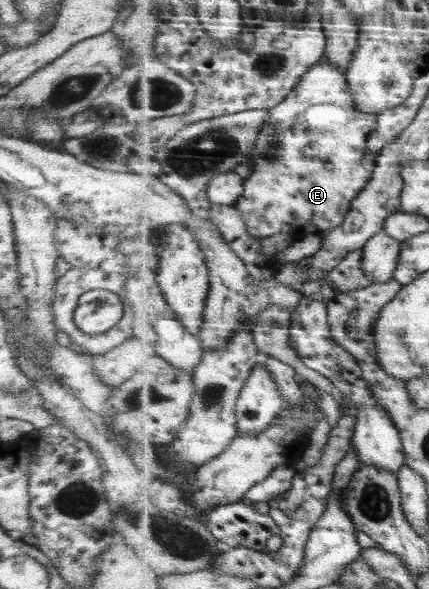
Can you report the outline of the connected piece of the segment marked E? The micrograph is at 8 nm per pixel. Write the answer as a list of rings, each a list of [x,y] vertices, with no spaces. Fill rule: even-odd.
[[[329,60],[315,65],[299,86],[271,111],[270,121],[250,156],[254,175],[246,181],[243,199],[235,203],[248,220],[249,234],[266,238],[278,233],[292,233],[294,241],[298,241],[340,227],[346,221],[353,201],[361,197],[376,174],[379,157],[376,152],[370,152],[369,141],[374,131],[378,131],[380,114],[366,114],[357,107],[357,98],[346,72]]]

